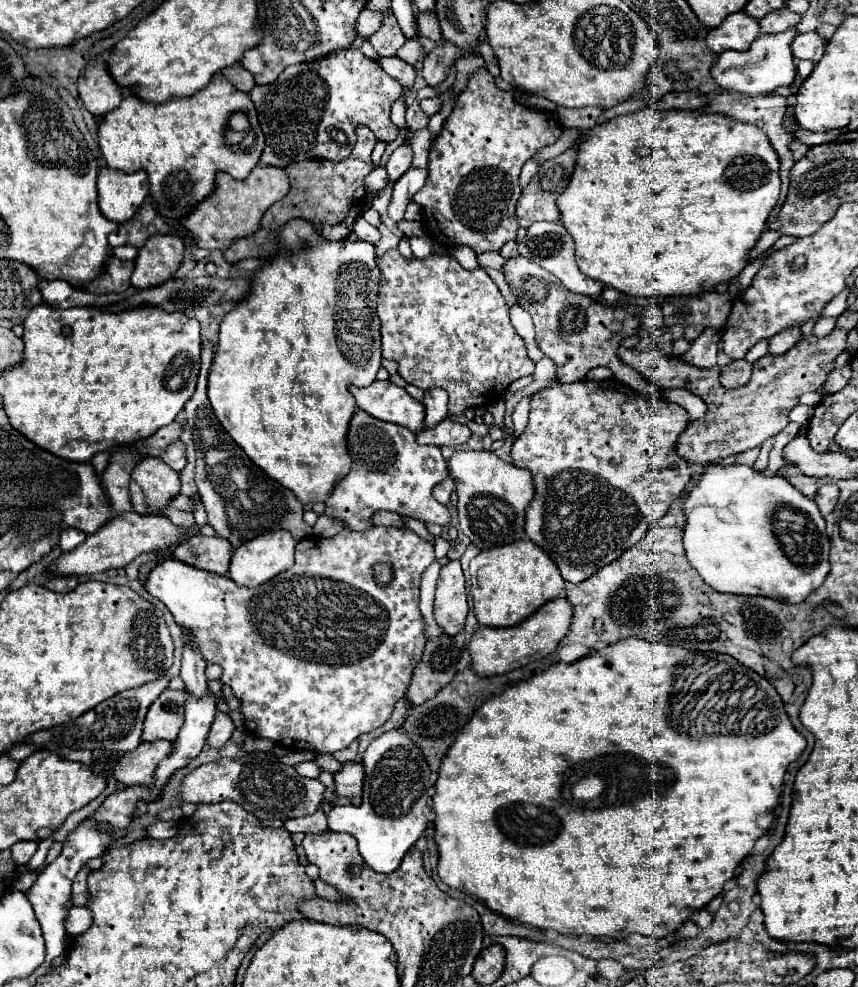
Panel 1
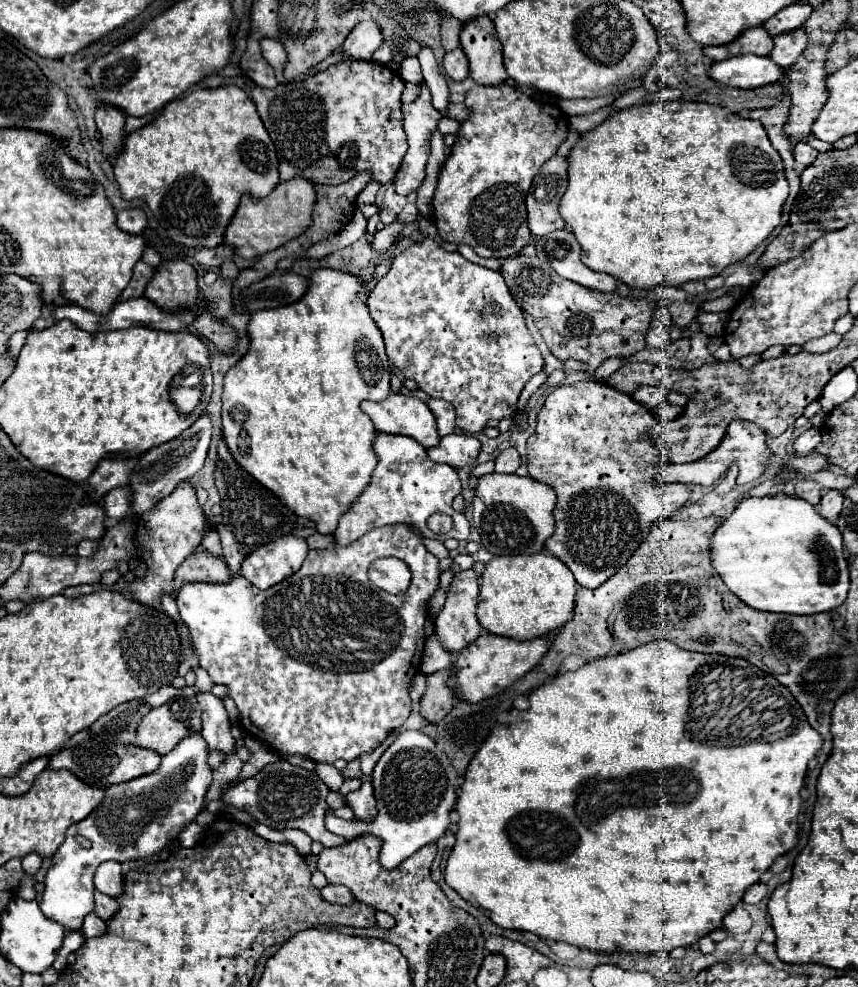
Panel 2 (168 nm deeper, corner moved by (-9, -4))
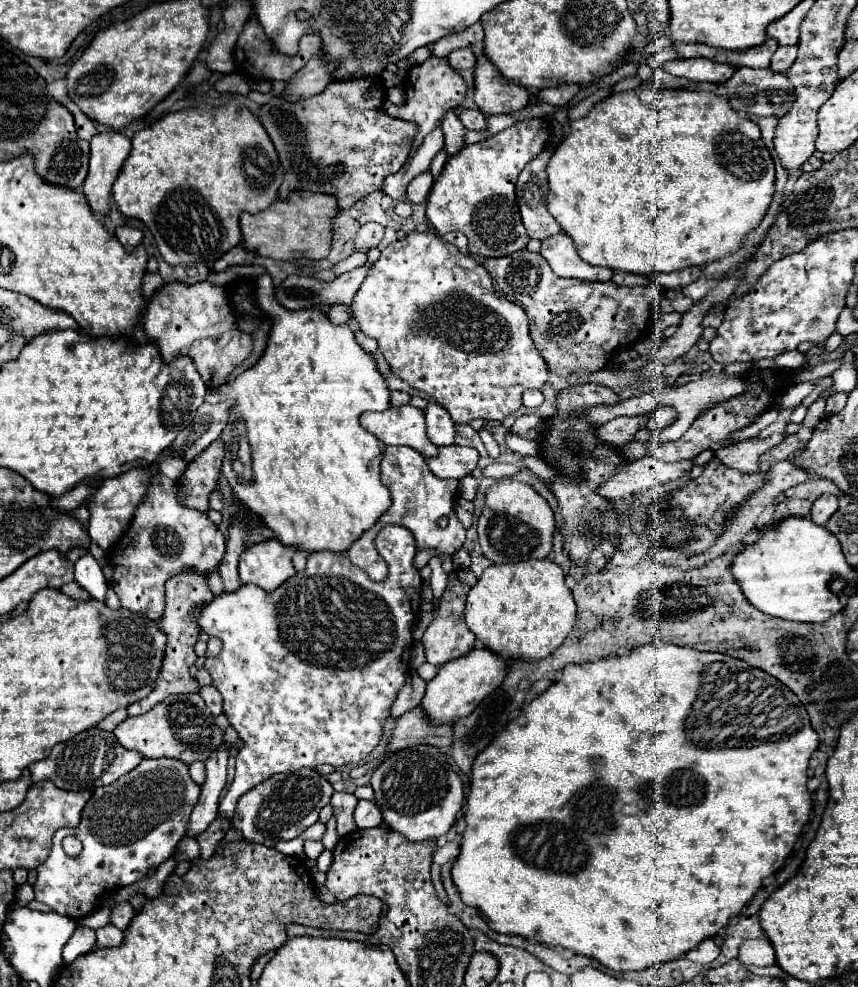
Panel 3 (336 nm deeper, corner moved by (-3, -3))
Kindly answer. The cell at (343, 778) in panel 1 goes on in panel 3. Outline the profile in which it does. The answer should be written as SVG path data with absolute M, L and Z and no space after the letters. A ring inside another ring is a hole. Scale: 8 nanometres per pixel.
M359 800L355 806L355 822L359 828L379 826L383 822L379 806L375 802L369 802L369 800Z

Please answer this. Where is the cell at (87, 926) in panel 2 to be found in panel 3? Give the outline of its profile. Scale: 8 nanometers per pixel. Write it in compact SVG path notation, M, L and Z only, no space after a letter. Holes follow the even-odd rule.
M105 924L103 928L95 930L97 936L97 946L117 946L119 942L123 942L123 932L119 928L115 928L113 924Z

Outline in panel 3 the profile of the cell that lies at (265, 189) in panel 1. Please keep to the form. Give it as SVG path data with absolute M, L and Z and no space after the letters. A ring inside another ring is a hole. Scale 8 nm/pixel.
M291 192L287 200L275 200L267 210L259 214L241 214L241 246L245 250L257 252L259 256L269 256L275 260L295 260L295 258L311 258L319 260L329 254L331 246L331 222L337 214L337 200L329 194L315 192Z

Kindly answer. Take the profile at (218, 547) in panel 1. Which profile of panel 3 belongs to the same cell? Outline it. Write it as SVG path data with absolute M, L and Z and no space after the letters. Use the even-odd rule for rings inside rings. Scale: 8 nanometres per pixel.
M185 570L185 572L179 572L175 576L171 576L167 580L167 606L165 606L165 614L163 618L159 620L161 628L167 632L167 652L165 652L165 660L163 660L163 668L159 672L159 682L157 686L153 688L153 692L139 700L139 702L133 702L127 712L129 716L135 716L135 714L145 714L147 710L151 710L155 704L163 702L169 694L185 694L185 692L197 692L199 690L199 684L195 682L195 678L189 676L189 666L197 660L197 654L193 652L193 644L197 642L197 636L199 636L199 626L195 624L195 620L191 620L191 608L195 608L195 604L205 604L207 600L211 600L213 592L209 590L207 586L207 578L199 572L193 572L193 570Z

